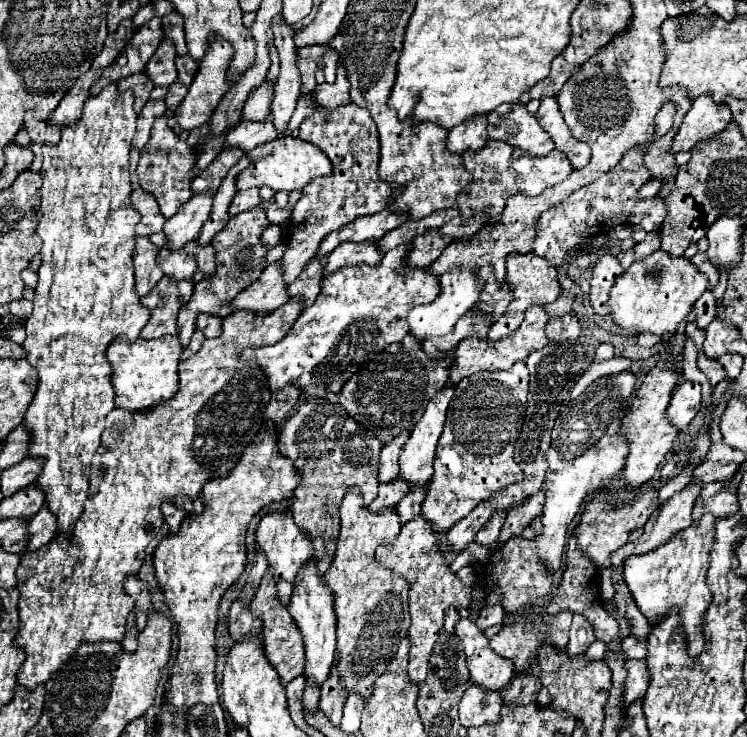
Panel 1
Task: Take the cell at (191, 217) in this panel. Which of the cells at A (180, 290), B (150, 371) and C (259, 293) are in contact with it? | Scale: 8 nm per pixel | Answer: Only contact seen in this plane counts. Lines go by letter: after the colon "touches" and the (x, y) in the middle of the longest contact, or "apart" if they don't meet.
A: apart
B: apart
C: apart

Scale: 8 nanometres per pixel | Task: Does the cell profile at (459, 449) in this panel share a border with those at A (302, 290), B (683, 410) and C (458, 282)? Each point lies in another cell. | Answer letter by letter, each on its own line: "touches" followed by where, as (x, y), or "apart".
A: apart
B: apart
C: apart

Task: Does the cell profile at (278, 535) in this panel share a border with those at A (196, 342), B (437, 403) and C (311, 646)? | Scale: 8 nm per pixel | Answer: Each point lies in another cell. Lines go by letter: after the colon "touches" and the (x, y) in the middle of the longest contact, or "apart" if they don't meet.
A: apart
B: apart
C: touches (297, 579)

